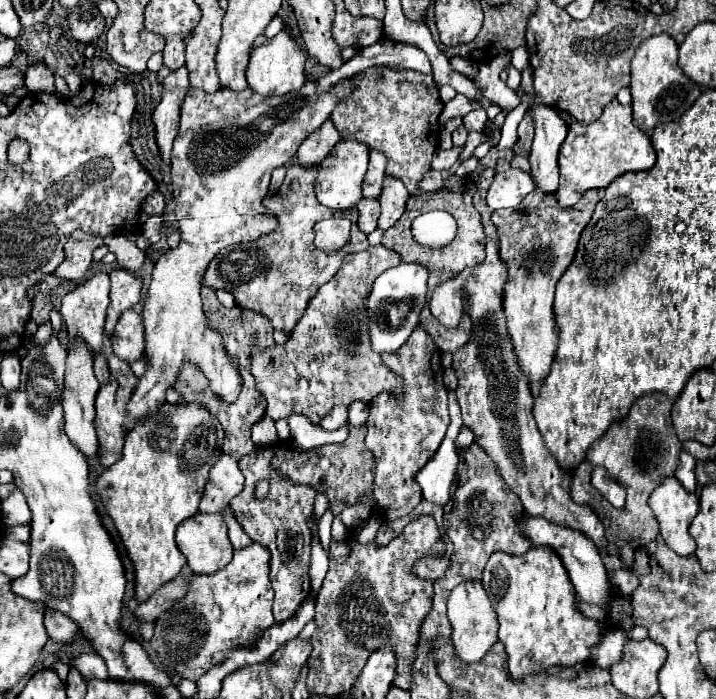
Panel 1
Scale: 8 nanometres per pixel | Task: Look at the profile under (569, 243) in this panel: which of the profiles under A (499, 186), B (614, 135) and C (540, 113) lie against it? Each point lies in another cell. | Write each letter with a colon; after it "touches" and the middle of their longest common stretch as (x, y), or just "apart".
A: touches (505, 209)
B: touches (577, 200)
C: touches (543, 192)

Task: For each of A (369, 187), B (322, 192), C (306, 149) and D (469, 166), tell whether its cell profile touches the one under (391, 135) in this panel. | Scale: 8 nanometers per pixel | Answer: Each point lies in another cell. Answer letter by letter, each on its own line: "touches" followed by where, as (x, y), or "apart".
A: touches (383, 155)
B: touches (357, 141)
C: touches (336, 127)
D: apart

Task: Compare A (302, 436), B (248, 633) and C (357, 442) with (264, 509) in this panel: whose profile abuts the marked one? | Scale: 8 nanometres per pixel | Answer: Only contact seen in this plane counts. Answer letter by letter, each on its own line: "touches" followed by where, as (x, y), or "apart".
A: apart
B: touches (269, 577)
C: touches (297, 482)

